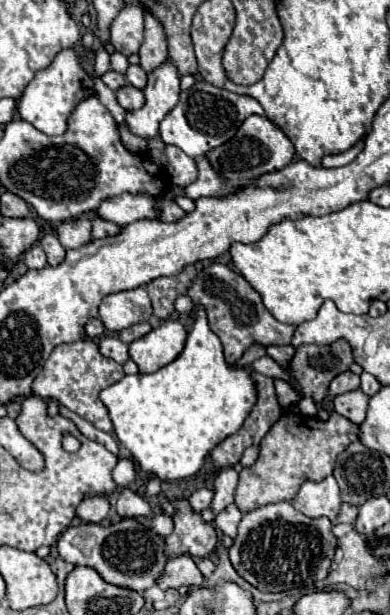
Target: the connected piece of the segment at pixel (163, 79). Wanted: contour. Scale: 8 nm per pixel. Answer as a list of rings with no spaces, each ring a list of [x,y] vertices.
[[[171,59],[147,73],[147,87],[143,89],[145,105],[137,111],[129,111],[125,117],[125,123],[135,135],[153,139],[159,133],[159,123],[173,109],[173,105],[177,105],[179,77],[181,75]]]

